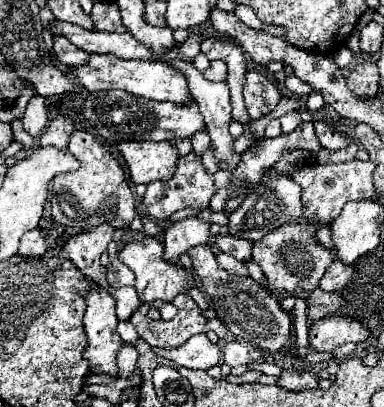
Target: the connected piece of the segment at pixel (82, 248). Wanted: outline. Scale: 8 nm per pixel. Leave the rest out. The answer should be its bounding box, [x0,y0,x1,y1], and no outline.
[64,226,114,286]

